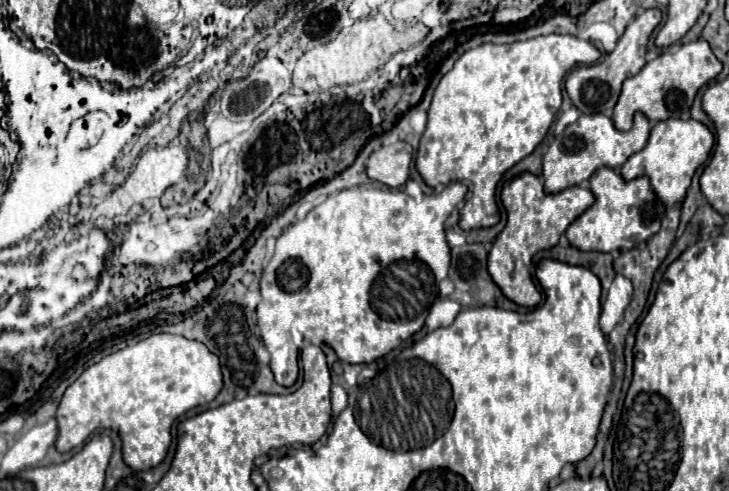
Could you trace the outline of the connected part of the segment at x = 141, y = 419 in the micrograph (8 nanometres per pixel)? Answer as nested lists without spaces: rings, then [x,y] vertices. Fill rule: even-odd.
[[[152,335],[132,347],[120,349],[108,357],[104,357],[100,363],[88,367],[64,393],[58,411],[56,421],[60,427],[56,449],[60,453],[66,453],[78,445],[82,445],[90,433],[96,429],[114,429],[122,437],[122,451],[124,461],[134,471],[148,471],[162,463],[166,457],[170,443],[172,443],[172,425],[178,417],[188,413],[190,409],[208,405],[216,399],[216,395],[222,389],[222,369],[220,361],[204,343],[190,341],[182,335]]]

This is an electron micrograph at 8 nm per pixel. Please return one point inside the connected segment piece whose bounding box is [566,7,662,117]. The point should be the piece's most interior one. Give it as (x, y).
(592, 88)

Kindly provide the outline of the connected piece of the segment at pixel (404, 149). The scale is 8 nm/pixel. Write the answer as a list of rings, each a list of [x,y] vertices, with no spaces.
[[[396,141],[392,145],[382,145],[368,159],[368,177],[380,181],[388,187],[402,187],[410,175],[412,145],[406,141]]]

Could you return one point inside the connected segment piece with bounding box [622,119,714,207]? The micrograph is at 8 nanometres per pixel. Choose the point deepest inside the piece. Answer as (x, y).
(676, 148)

